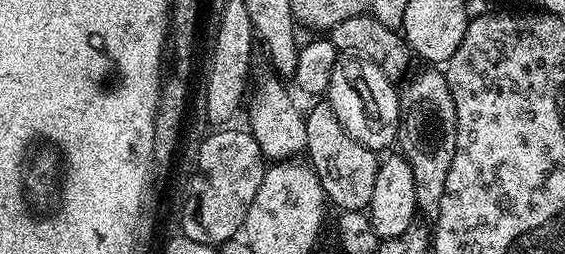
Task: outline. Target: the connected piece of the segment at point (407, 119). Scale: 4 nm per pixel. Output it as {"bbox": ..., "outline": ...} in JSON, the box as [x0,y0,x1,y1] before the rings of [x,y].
{"bbox":[396,66,457,222],"outline":[[[430,66],[423,69],[423,72],[416,73],[414,77],[411,75],[401,85],[396,148],[412,168],[418,212],[426,215],[427,221],[433,222],[438,218],[440,198],[444,198],[448,170],[452,170],[452,158],[456,154],[457,118],[456,106],[445,75]]]}

